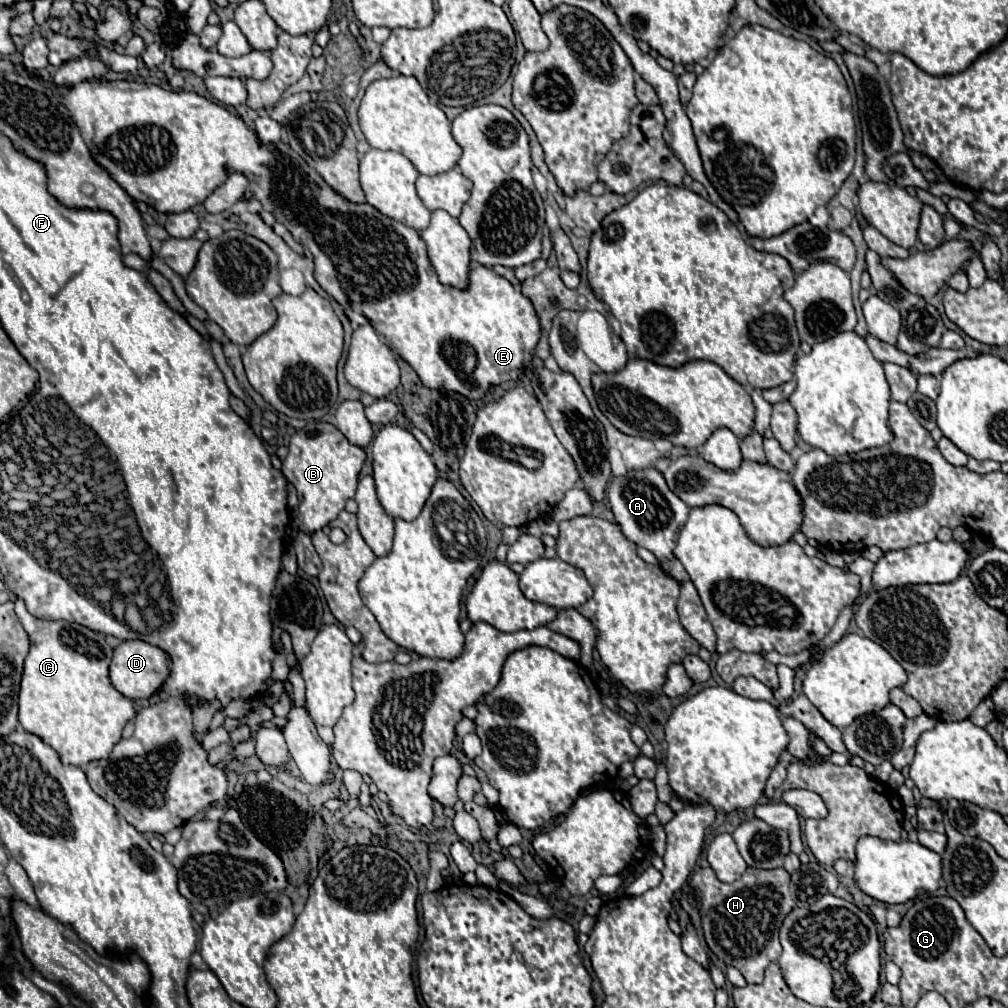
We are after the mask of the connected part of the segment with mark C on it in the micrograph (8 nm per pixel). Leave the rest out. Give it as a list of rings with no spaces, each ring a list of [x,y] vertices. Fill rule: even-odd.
[[[20,598],[16,600],[16,614],[30,636],[30,652],[24,660],[24,672],[18,692],[18,720],[22,728],[30,734],[36,734],[44,744],[52,746],[60,754],[62,764],[82,766],[92,760],[110,756],[114,744],[122,738],[124,724],[136,716],[132,700],[122,696],[110,684],[108,666],[112,658],[112,648],[104,642],[102,634],[94,638],[94,630],[86,626],[70,624],[66,620],[40,620],[32,616]]]

